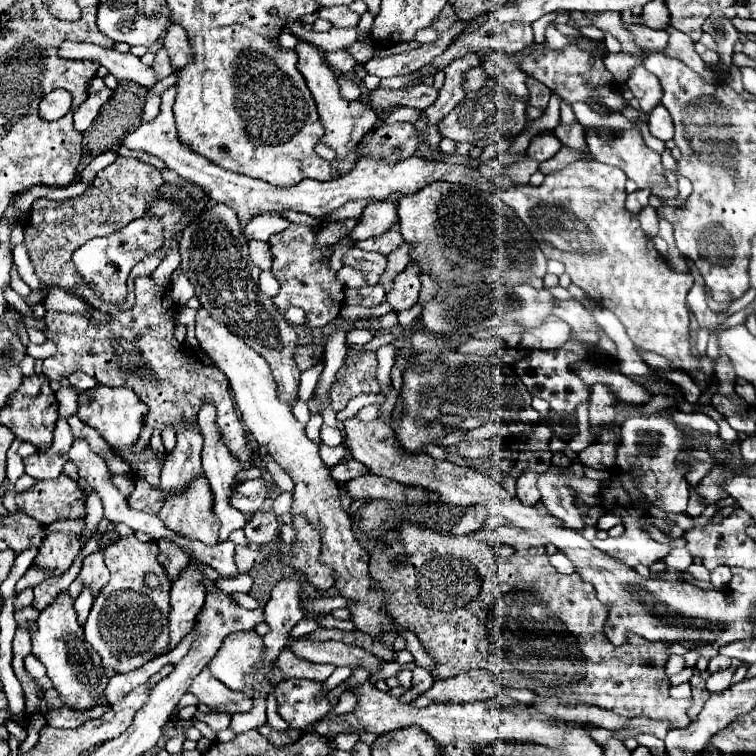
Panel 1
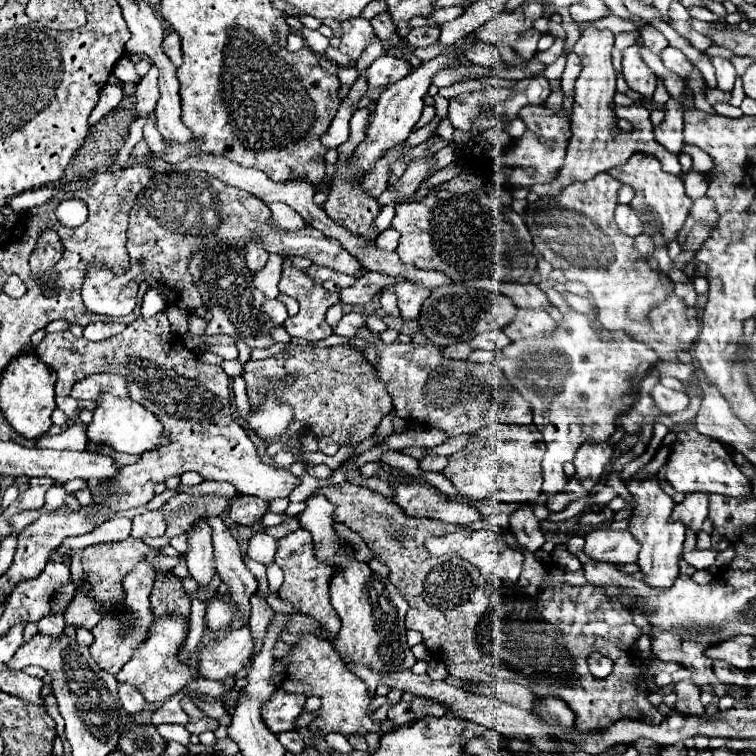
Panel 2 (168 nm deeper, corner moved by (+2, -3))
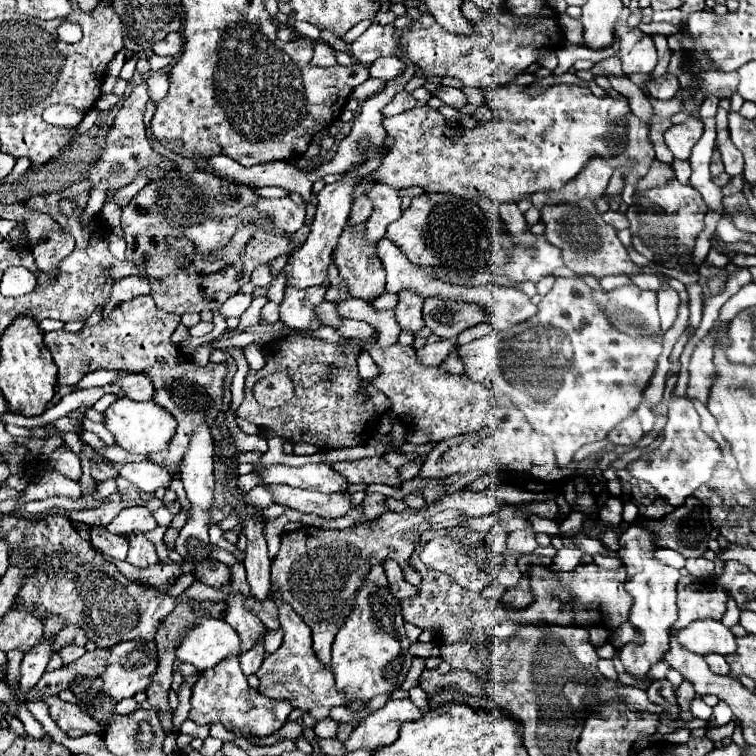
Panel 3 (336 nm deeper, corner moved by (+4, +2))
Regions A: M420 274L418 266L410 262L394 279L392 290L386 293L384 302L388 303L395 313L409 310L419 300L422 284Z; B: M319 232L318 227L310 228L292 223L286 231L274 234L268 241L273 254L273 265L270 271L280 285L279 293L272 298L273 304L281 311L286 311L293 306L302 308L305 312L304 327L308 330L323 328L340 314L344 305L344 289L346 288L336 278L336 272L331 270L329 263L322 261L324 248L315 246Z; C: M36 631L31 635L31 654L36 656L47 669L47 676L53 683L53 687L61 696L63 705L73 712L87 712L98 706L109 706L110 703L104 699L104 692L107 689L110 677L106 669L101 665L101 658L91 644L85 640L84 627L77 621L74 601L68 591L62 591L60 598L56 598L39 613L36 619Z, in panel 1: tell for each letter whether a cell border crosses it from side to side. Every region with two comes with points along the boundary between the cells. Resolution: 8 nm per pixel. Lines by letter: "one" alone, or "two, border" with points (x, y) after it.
A: one
B: one
C: one

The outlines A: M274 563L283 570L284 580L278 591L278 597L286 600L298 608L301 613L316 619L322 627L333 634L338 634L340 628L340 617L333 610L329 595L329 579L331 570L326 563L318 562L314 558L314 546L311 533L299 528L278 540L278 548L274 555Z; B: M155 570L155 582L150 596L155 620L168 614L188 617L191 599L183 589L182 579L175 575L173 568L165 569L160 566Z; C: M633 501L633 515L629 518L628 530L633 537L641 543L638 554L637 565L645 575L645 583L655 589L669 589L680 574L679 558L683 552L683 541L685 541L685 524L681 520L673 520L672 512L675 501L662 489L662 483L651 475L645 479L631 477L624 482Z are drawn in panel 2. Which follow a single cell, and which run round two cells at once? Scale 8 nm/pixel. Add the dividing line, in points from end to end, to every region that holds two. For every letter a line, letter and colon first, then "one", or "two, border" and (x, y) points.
A: one
B: one
C: one

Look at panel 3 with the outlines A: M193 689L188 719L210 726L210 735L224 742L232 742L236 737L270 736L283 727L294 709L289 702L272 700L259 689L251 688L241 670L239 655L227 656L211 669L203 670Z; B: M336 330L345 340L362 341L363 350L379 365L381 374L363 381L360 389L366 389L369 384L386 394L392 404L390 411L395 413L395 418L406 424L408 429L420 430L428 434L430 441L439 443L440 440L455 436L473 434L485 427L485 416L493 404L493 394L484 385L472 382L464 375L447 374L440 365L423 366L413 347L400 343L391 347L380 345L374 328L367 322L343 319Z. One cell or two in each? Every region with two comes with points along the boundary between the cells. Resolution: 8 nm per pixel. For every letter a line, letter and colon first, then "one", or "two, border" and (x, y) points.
A: two, border (209, 725), (218, 722), (236, 736)
B: one

